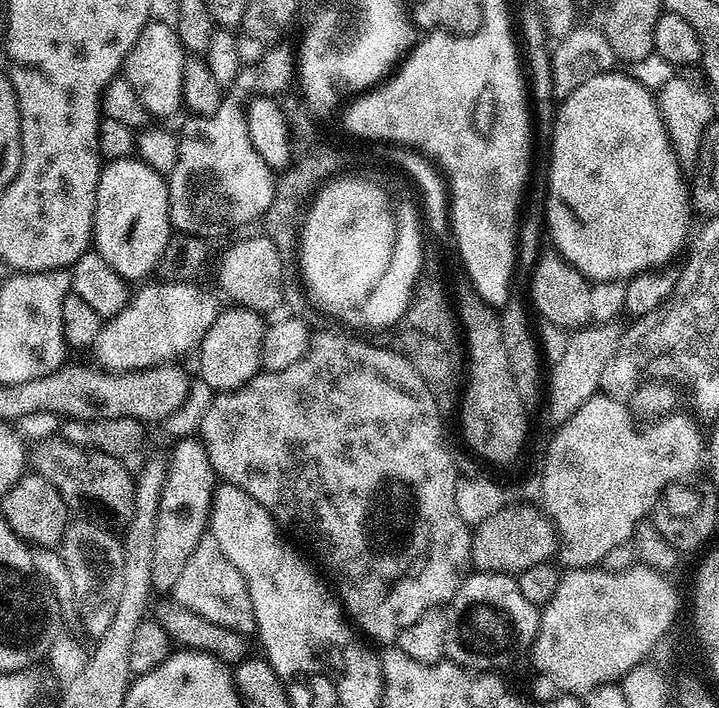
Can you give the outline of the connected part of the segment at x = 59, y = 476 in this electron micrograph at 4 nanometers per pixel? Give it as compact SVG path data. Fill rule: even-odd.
M59 434L36 442L32 449L31 467L66 498L71 497L73 492L74 495L85 496L96 504L104 503L105 510L112 516L127 518L134 514L137 481L133 474L131 476L128 473L128 468L124 465L127 463L121 457L102 454L92 448L79 448L66 442Z

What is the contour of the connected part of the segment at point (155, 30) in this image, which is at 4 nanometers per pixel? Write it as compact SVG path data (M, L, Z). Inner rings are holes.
M150 22L142 30L142 34L138 34L138 42L134 42L134 46L128 52L128 57L124 59L122 75L130 82L138 102L142 102L149 117L172 116L176 111L181 111L184 102L182 70L185 59L184 47L171 23Z

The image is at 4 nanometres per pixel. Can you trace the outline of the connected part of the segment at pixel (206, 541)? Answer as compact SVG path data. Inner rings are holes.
M206 534L200 539L198 546L194 546L194 554L190 554L178 582L174 582L170 596L186 610L194 610L194 614L202 614L202 618L218 626L226 626L245 634L256 631L254 610L242 574L238 574L234 562L230 562L226 554L222 554L218 542L211 535Z

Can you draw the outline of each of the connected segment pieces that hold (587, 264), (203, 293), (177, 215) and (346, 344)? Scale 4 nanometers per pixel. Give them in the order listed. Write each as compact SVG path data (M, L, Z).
M620 70L598 74L598 78L590 78L590 82L582 82L582 86L574 90L574 94L563 97L559 101L550 135L552 135L552 157L548 160L548 184L546 183L546 232L550 240L552 236L551 247L570 267L576 268L585 279L591 282L597 282L597 280L627 282L640 272L659 270L671 265L672 259L680 251L681 253L685 251L690 240L688 231L692 228L692 216L694 217L690 188L686 183L685 169L681 168L672 139L668 137L657 97L646 86L640 85L632 76L623 71L620 73Z
M144 282L139 285L140 288L131 293L130 299L127 305L121 310L118 315L114 315L112 318L107 319L104 323L102 330L98 334L98 338L95 340L92 347L92 354L94 354L96 360L95 363L103 368L105 371L113 372L131 372L136 371L136 340L140 340L140 348L148 348L148 352L152 352L152 348L156 348L156 356L148 356L148 360L161 360L163 364L169 362L179 361L181 358L179 356L184 356L187 352L195 353L199 349L202 338L206 334L206 330L210 330L210 326L214 326L214 320L216 318L216 313L218 311L218 305L216 305L216 300L207 292L204 288L199 288L196 282L185 282L185 283L167 283L167 282L157 282L158 284L148 284L152 282Z
M278 42L271 45L264 56L250 66L245 65L231 87L221 97L214 114L206 116L189 115L179 129L178 162L174 170L168 174L168 213L171 224L177 233L211 238L230 228L248 224L272 208L275 191L275 175L266 166L261 156L250 141L249 126L246 125L247 102L253 96L278 96L285 93L290 84L293 85L296 76L296 52L291 44Z
M320 332L317 336L315 333L311 337L308 353L298 358L294 366L286 366L286 370L281 372L261 370L241 388L216 394L201 420L198 439L210 458L210 466L223 483L246 490L246 494L253 496L274 517L281 529L297 528L300 531L301 538L312 547L313 554L328 567L333 580L331 583L334 586L336 583L338 599L347 619L369 641L377 640L380 646L392 646L402 630L406 630L406 626L411 626L417 618L422 618L426 610L451 602L464 579L470 575L472 528L458 514L458 506L454 506L458 473L452 461L452 452L444 441L440 407L432 397L428 384L412 369L410 361L391 347L379 348L376 344L359 340L356 337L359 335L344 332Z

